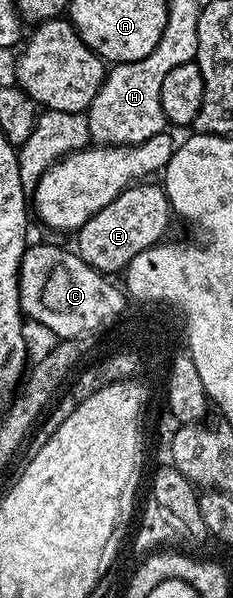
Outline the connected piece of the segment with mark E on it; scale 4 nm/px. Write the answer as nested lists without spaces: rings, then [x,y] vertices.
[[[139,181],[132,187],[125,187],[116,201],[108,201],[108,205],[100,209],[100,213],[84,221],[84,225],[76,232],[76,250],[79,257],[97,271],[122,273],[132,257],[136,257],[136,253],[144,253],[150,247],[163,242],[165,235],[162,234],[170,219],[172,220],[172,208],[165,186],[158,184],[157,187],[154,181]]]

